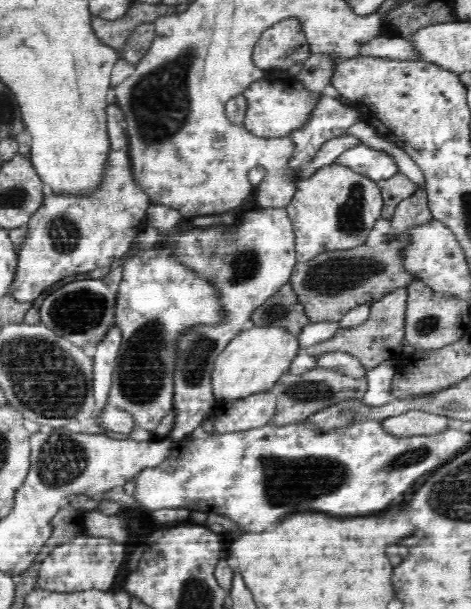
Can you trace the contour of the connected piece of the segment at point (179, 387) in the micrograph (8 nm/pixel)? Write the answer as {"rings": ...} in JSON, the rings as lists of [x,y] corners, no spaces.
{"rings":[[[151,204],[148,224],[165,233],[163,247],[175,247],[175,259],[189,267],[197,276],[211,280],[223,302],[223,317],[217,326],[196,325],[177,341],[177,361],[174,368],[174,408],[176,416],[168,437],[178,442],[195,431],[206,416],[213,414],[218,401],[213,395],[212,373],[216,359],[225,346],[249,326],[253,311],[280,290],[298,265],[294,228],[285,209],[265,209],[245,215],[245,225],[233,229],[235,239],[225,247],[225,225],[211,229],[189,229],[183,224],[183,215],[177,210]]]}

